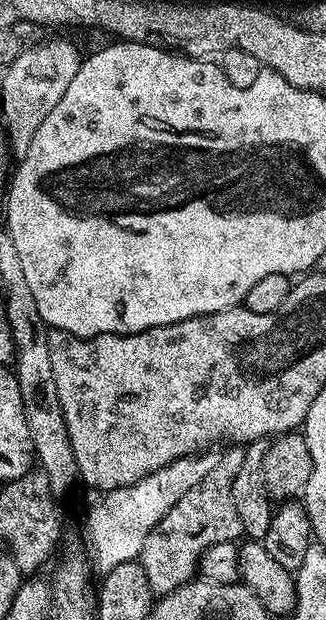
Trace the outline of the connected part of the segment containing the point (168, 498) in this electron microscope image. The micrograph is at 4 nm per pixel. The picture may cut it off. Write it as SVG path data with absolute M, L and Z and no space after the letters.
M200 451L137 479L137 483L129 487L106 490L100 496L103 498L88 511L83 521L83 537L87 540L86 556L90 564L100 574L104 574L113 571L113 567L120 563L136 560L141 547L145 547L145 539L149 539L149 531L161 523L169 507L173 507L173 503L177 503L185 491L197 487L197 483L201 483L201 479L205 479L205 475L217 467L218 458L218 452Z

